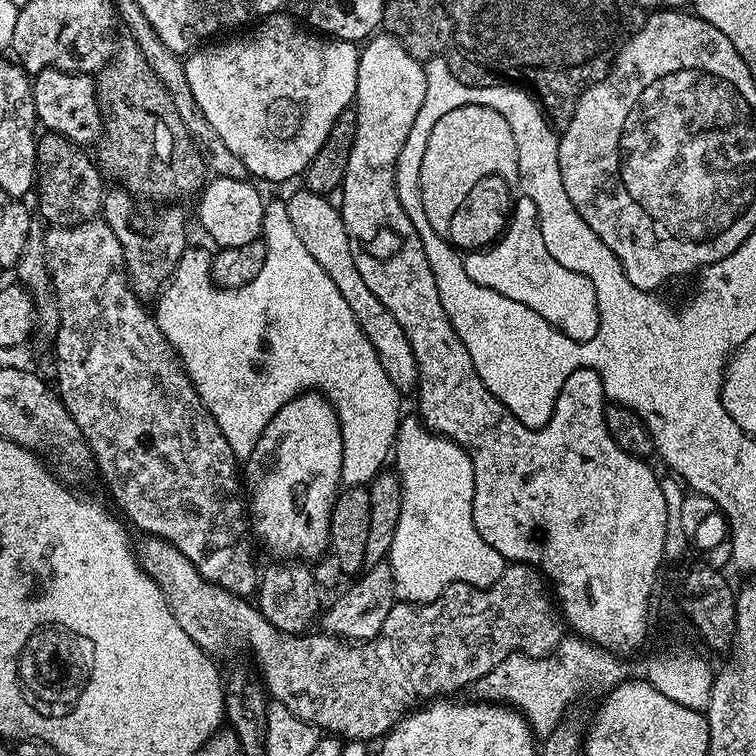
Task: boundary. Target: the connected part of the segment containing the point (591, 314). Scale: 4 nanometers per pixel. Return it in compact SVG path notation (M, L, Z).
M514 204L514 211L510 216L510 223L507 225L506 231L499 239L495 241L490 247L485 250L472 250L463 257L464 269L466 274L470 274L470 278L474 282L478 282L478 286L486 286L490 290L494 290L498 294L502 294L504 299L518 302L521 308L529 308L534 310L534 314L540 316L544 321L550 322L553 329L560 331L568 336L569 340L579 340L581 342L594 338L598 334L596 328L596 300L592 300L592 288L588 288L588 280L580 280L580 276L572 276L572 272L564 272L564 268L559 268L558 265L548 260L548 252L544 252L544 244L540 244L540 235L536 233L534 221L532 221L532 208L527 204Z

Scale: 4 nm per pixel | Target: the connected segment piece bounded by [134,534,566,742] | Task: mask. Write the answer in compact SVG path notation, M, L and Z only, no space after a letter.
M147 534L141 535L139 538L141 539L140 541L135 541L134 551L136 561L140 564L140 569L160 587L166 602L170 606L170 610L174 614L174 618L178 618L178 626L182 626L182 630L186 630L186 634L190 634L190 638L194 638L196 645L205 654L213 658L220 658L223 652L240 652L243 648L249 648L252 651L252 660L256 663L257 670L260 671L261 677L259 676L259 679L262 681L267 695L275 703L286 706L286 710L290 710L290 714L302 718L308 724L315 724L317 729L324 731L325 728L328 731L325 733L331 734L333 737L341 738L340 736L344 736L343 739L345 741L363 740L365 742L372 742L372 739L375 741L377 738L383 738L409 712L421 707L425 702L447 697L449 694L452 694L448 692L456 692L459 688L466 687L467 684L468 687L475 685L477 680L481 680L486 674L490 674L490 670L494 670L494 666L498 666L498 662L502 662L502 658L506 658L512 652L525 652L531 656L545 656L553 652L566 635L566 621L561 609L558 607L557 601L554 599L553 593L550 591L548 581L540 575L538 568L534 568L530 564L509 563L504 569L502 578L498 578L498 582L492 583L489 588L479 588L471 584L471 582L449 582L442 589L440 595L432 597L426 604L397 602L390 610L382 630L373 640L349 642L331 634L312 636L313 634L293 634L278 630L262 615L255 603L249 602L245 597L236 596L233 592L226 591L220 584L212 584L206 578L202 578L202 574L198 574L194 562L190 562L190 558L186 558L186 554L182 554L173 544L160 540L157 536L149 536Z

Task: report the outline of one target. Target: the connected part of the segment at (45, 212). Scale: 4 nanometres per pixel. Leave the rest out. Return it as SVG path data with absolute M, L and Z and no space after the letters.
M45 131L36 141L36 182L34 197L40 203L41 221L49 220L49 225L57 228L72 228L75 224L84 224L88 220L95 220L101 215L104 207L104 193L106 180L102 175L95 159L88 156L87 151L81 150L77 145L71 144L65 136L56 132Z

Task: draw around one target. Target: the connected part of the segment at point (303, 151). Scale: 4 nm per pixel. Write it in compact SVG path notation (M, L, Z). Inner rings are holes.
M287 14L266 16L262 22L236 35L240 34L241 36L236 36L233 40L226 41L225 44L212 45L212 42L208 42L187 53L183 63L186 79L190 82L191 93L194 94L194 99L202 108L203 113L206 114L207 121L214 126L214 129L218 130L222 142L226 142L226 146L242 160L248 173L257 181L288 180L291 176L299 177L314 158L314 154L318 154L318 146L322 146L322 142L326 142L326 134L330 134L330 126L334 126L338 114L349 111L350 105L355 101L360 48L351 40L337 40L335 36L321 34L305 26L299 19Z

